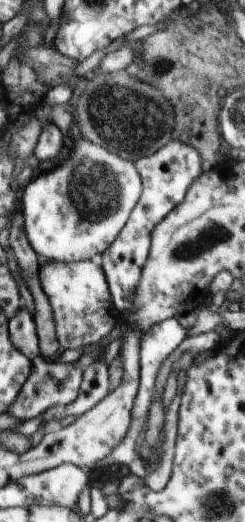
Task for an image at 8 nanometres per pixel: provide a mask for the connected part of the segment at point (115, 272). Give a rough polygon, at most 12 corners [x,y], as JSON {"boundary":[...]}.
{"boundary":[[174,139],[135,161],[141,198],[101,255],[112,301],[129,309],[152,230],[203,172]]}

